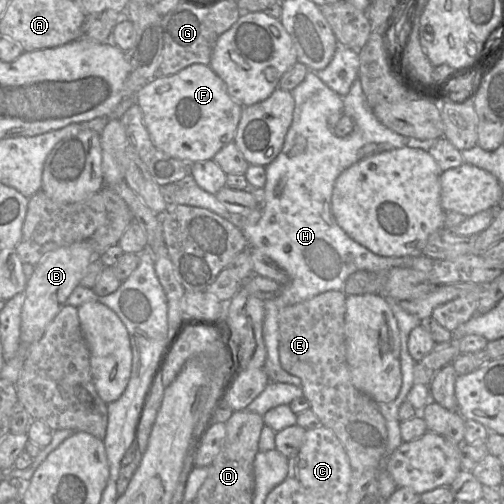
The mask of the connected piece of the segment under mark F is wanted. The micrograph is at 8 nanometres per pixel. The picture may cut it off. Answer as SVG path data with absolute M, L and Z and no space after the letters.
M192 64L170 76L156 76L138 90L136 99L154 146L184 162L212 160L220 149L233 142L242 111L242 106L229 96L223 80L203 64Z

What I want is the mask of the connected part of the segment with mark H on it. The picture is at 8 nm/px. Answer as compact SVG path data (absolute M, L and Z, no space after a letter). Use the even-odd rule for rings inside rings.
M308 70L305 79L290 91L295 102L293 120L285 136L281 152L270 164L265 166L266 183L263 187L265 193L264 207L258 223L255 225L245 225L242 216L231 214L218 201L215 195L199 187L192 176L188 176L180 182L172 183L178 184L178 188L168 200L173 204L208 209L232 222L242 231L249 247L257 249L271 258L287 273L289 282L286 285L282 285L281 292L274 299L264 301L263 337L267 358L263 369L269 376L271 382L289 383L297 387L302 387L301 379L286 372L280 363L278 326L278 314L280 310L284 307L311 299L323 292L331 290L343 291L347 278L356 271L380 272L394 267L410 268L414 258L414 256L384 257L376 255L355 242L343 231L337 224L331 209L331 197L336 179L345 169L367 156L405 146L419 148L428 152L430 146L435 141L421 141L415 138L407 138L384 126L374 116L372 108L367 104L359 78L354 80L349 93L342 98L325 85L317 77L315 72ZM335 113L343 113L353 120L354 128L349 135L340 138L332 132L332 128L328 125L327 120L331 114ZM301 138L305 139L306 148L303 153L298 153L295 152L295 147Z

